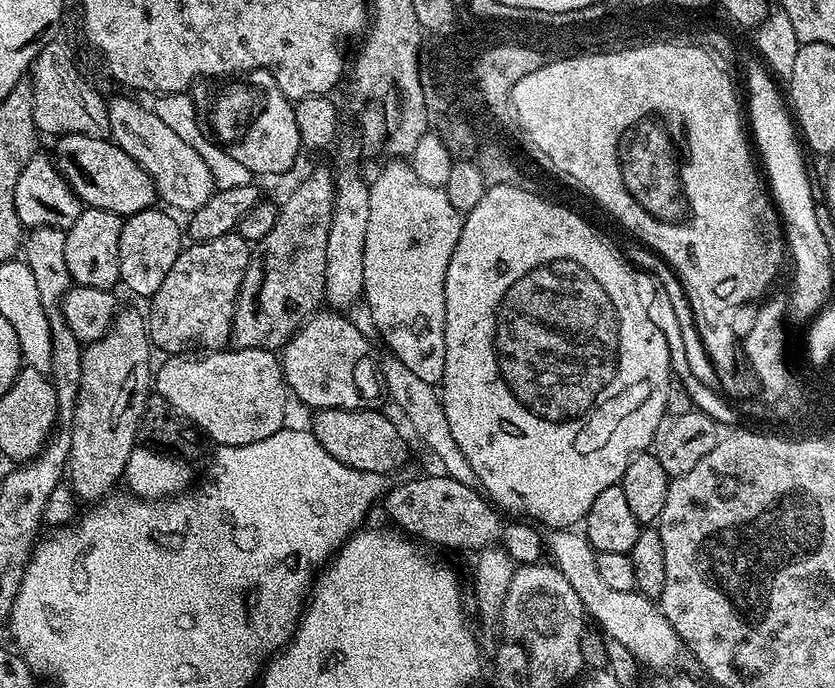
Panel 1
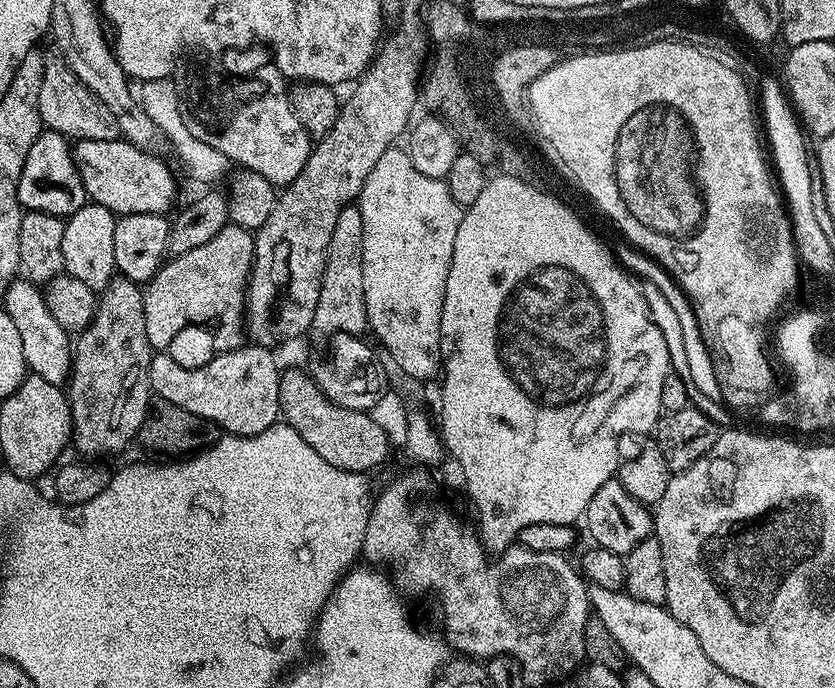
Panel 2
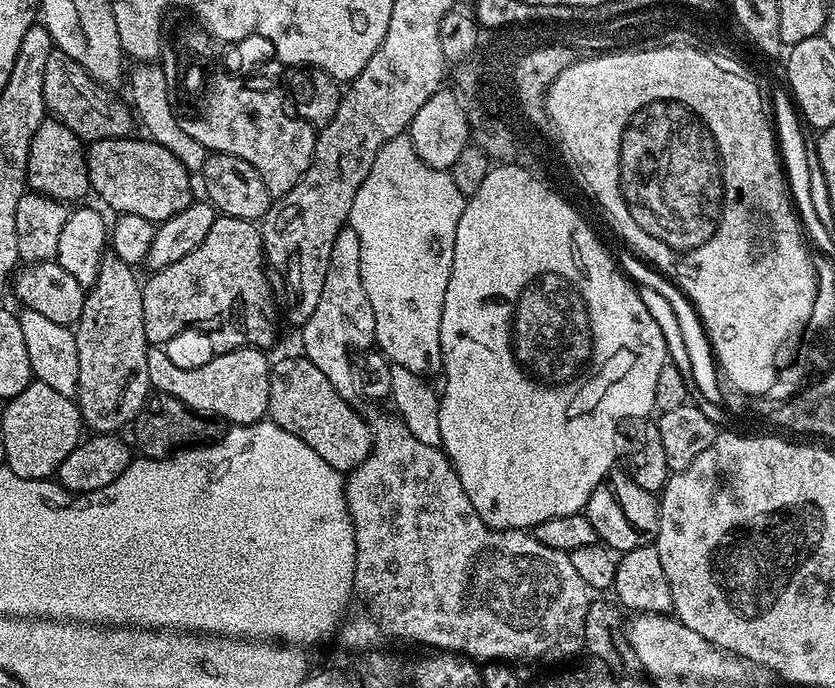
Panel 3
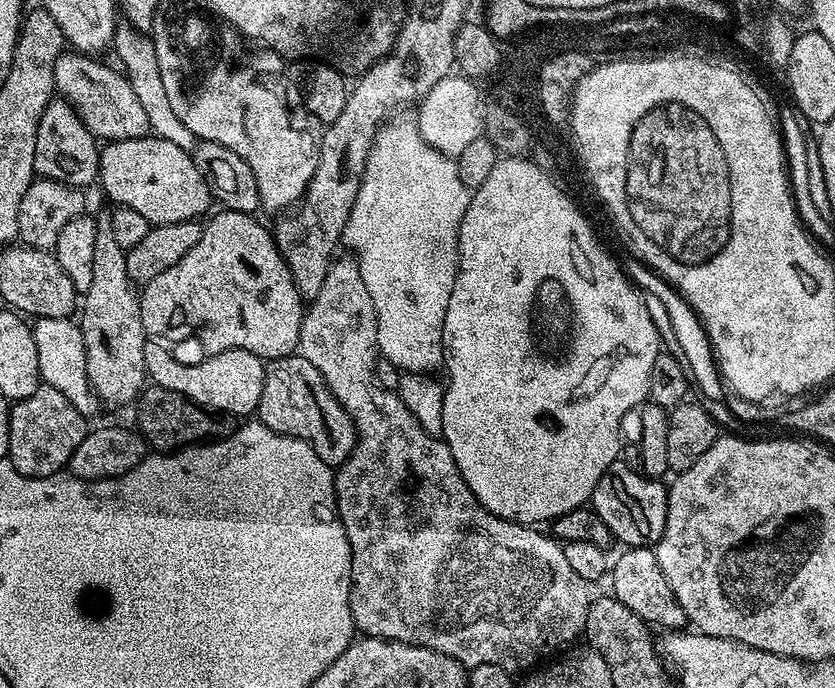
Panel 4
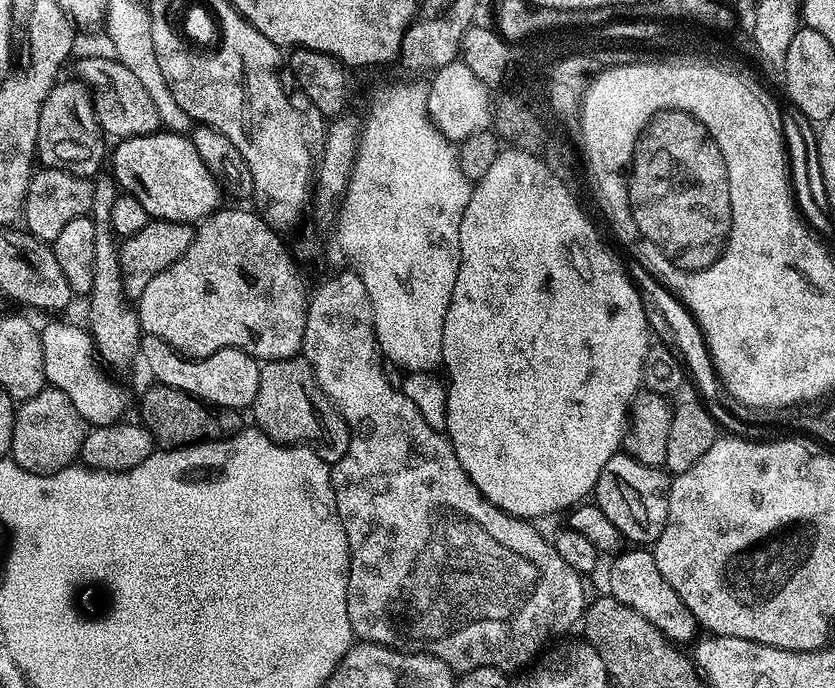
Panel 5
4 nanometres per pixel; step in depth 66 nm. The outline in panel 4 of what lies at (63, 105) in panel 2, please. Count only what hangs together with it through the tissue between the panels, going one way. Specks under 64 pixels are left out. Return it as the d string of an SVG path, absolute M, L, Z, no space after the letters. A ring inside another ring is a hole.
M65 50L58 62L54 62L55 91L75 108L84 119L84 125L101 141L129 140L149 135L146 106L142 106L138 94L134 94L134 86L128 77L123 71L115 67L112 69L98 60L75 50Z

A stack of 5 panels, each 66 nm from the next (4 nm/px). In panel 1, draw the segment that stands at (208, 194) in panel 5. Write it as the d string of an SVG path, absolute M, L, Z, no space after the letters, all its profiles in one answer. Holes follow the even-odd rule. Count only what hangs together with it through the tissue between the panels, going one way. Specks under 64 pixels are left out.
M70 134L55 141L54 159L56 169L74 190L81 205L101 208L127 218L153 207L158 197L156 187L146 170L108 138L94 138L86 134Z

